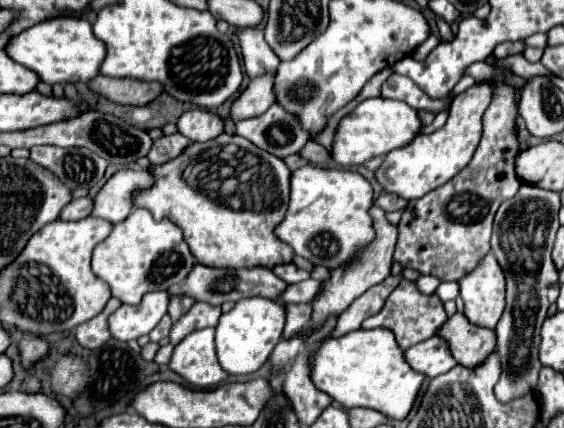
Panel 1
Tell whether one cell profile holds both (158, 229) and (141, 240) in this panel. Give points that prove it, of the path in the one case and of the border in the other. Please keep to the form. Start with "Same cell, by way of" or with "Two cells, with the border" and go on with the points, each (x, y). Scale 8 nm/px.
Same cell, by way of (148, 232)

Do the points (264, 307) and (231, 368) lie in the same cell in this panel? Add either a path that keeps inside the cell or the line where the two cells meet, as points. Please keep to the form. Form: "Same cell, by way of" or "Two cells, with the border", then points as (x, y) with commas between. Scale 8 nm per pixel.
Same cell, by way of (240, 353)

